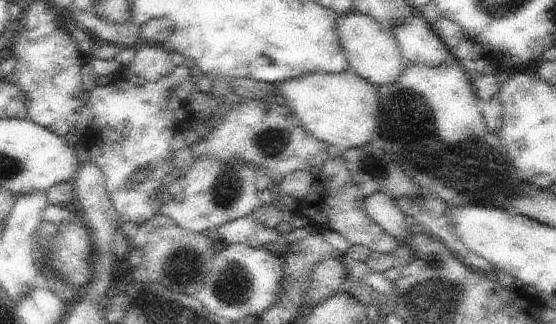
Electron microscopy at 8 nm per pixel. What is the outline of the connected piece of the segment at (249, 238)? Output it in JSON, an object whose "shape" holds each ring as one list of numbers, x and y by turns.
{"shape":[[250,216,226,222,226,224,218,226,216,232,226,244,246,244,252,248,258,248,258,246,270,246,272,248,278,240,276,228,262,226,262,224,254,222]]}

